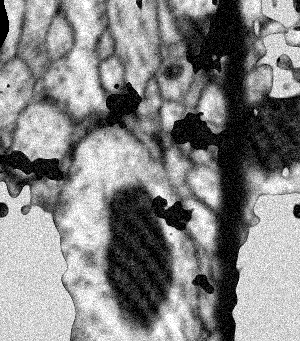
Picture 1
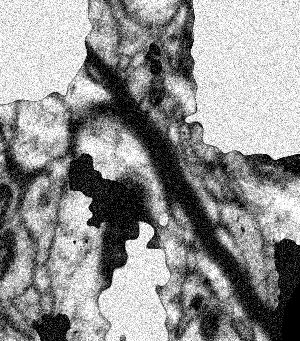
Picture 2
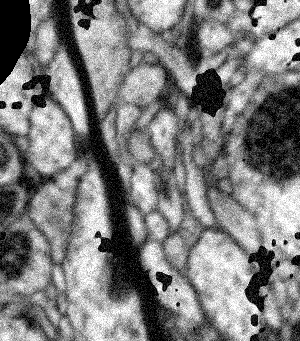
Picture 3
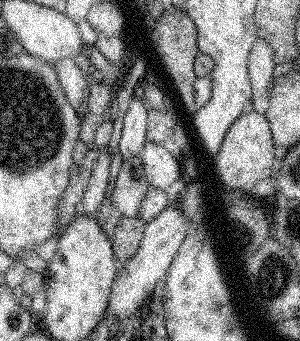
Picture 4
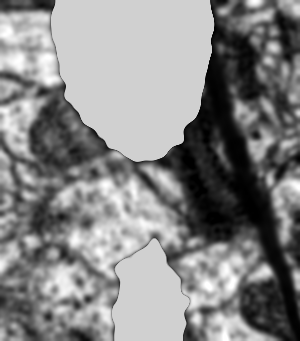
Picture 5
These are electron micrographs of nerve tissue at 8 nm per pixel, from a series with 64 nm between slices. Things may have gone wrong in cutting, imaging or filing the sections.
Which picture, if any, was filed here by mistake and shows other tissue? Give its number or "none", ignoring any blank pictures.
5

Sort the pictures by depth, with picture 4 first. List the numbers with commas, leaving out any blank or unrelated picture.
4, 3, 2, 1

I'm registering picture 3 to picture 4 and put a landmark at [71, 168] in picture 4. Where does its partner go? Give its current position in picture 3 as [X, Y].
[226, 184]

